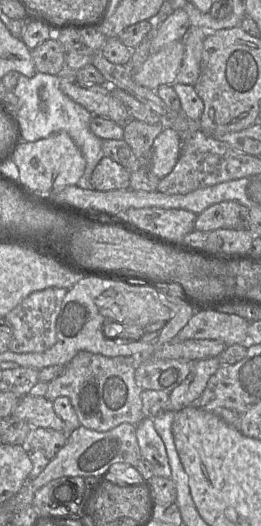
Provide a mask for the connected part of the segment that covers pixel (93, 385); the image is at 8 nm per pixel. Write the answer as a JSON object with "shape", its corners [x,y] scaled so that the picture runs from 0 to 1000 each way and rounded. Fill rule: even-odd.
{"shape":[[[333,667],[303,669],[257,694],[257,702],[218,719],[184,728],[172,755],[203,762],[222,755],[261,755],[299,791],[310,810],[398,821],[425,817],[460,806],[533,806],[556,793],[544,781],[544,741],[517,724],[525,690],[513,681],[444,677],[406,679]]]}

